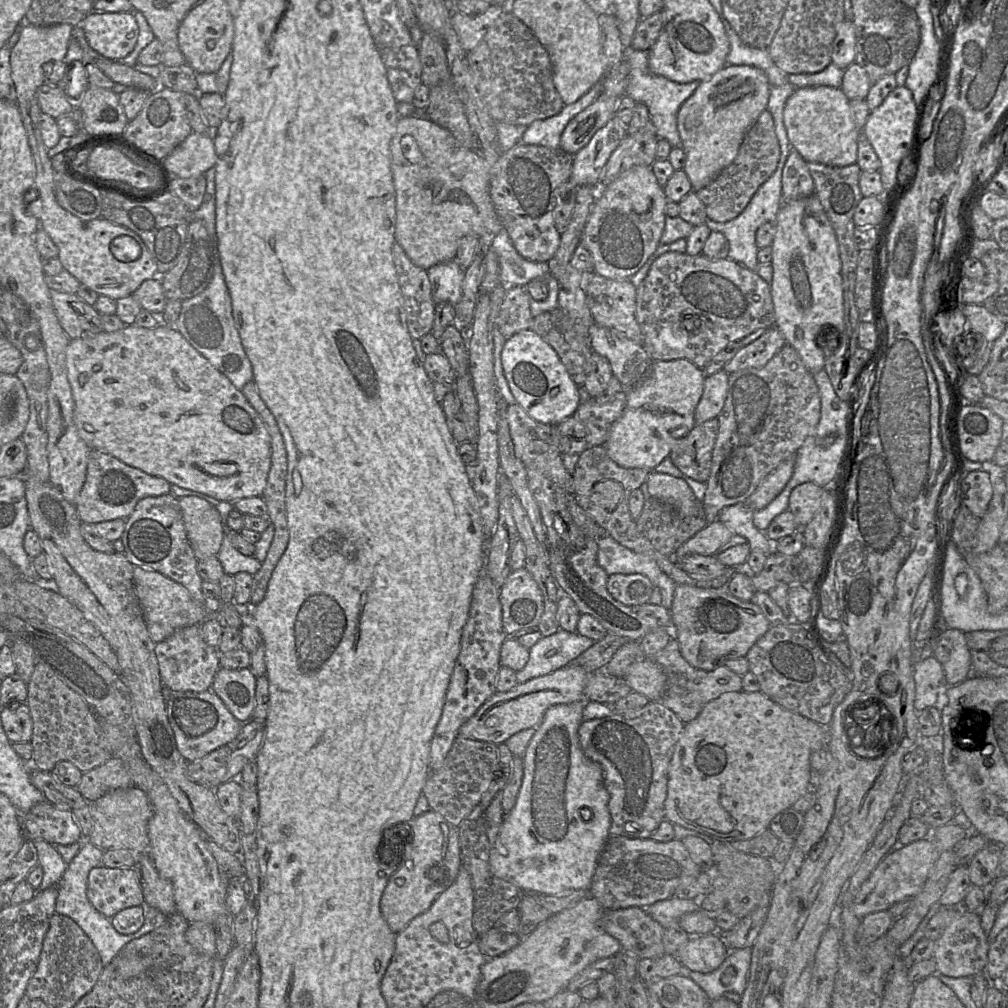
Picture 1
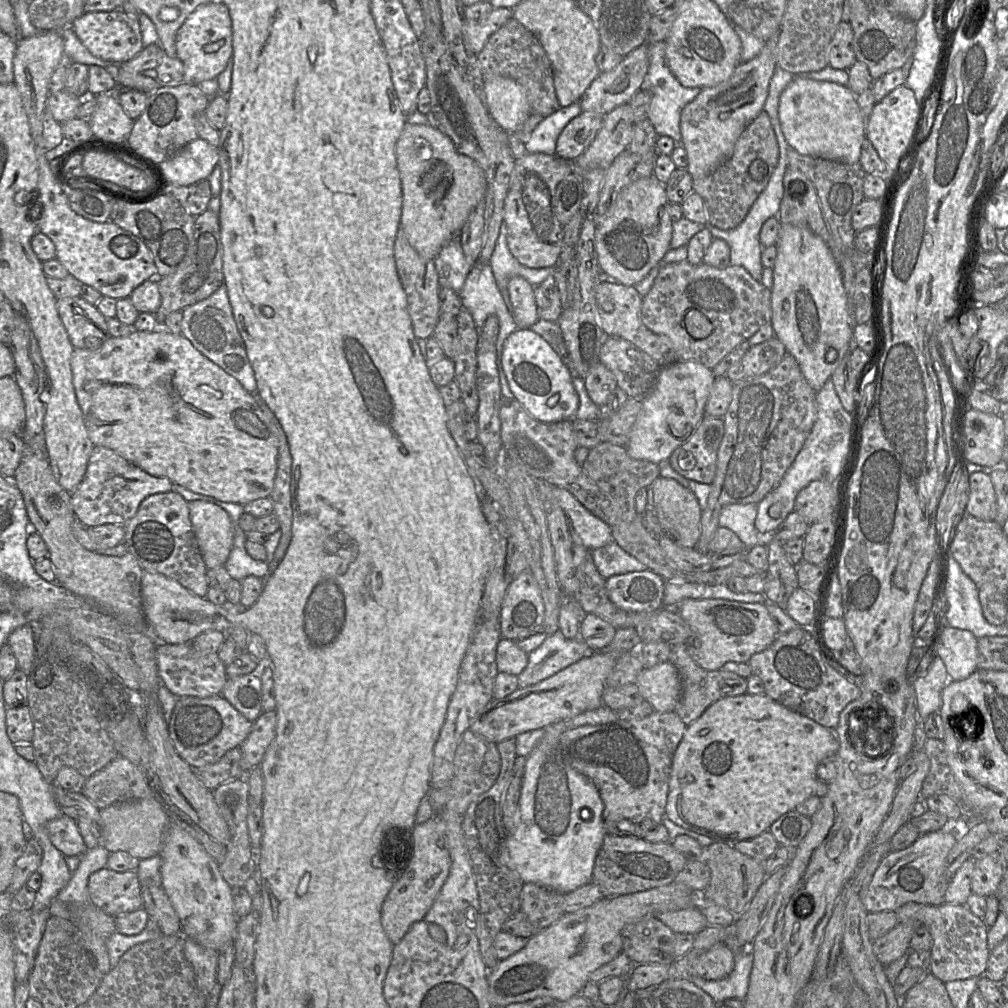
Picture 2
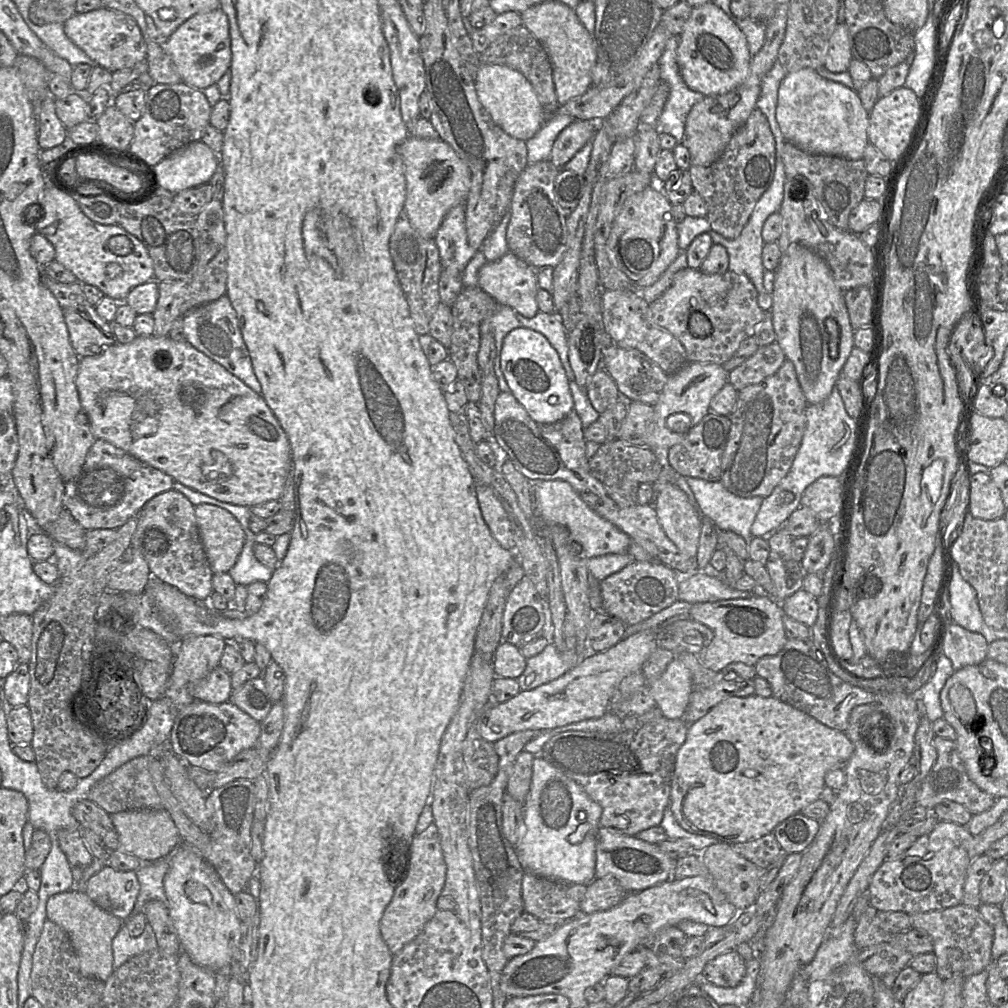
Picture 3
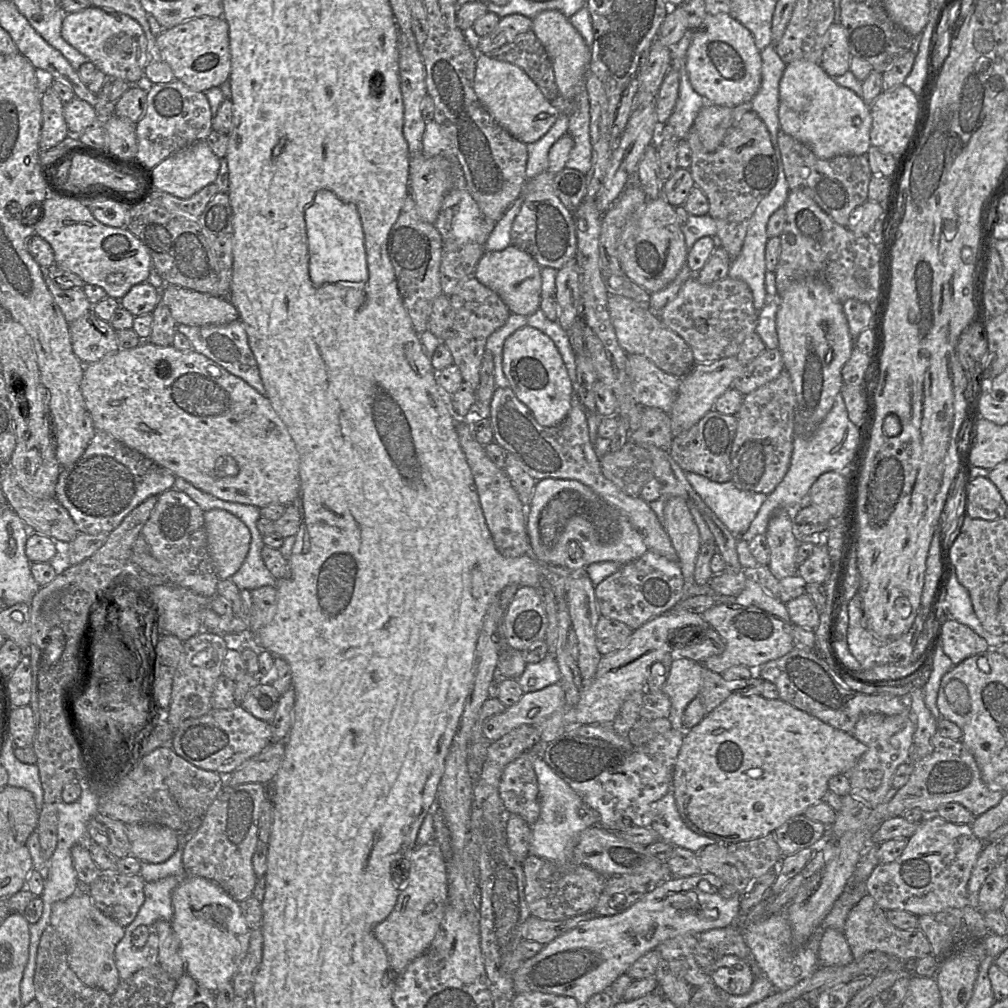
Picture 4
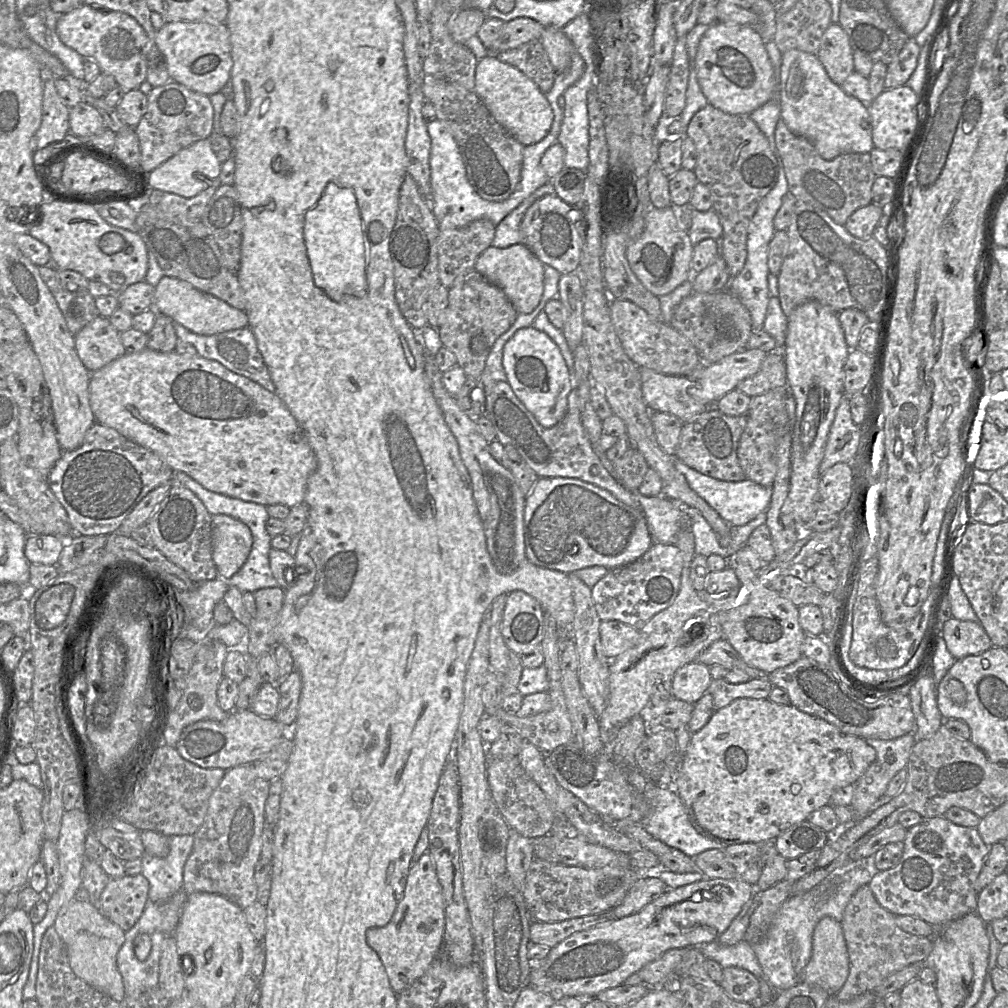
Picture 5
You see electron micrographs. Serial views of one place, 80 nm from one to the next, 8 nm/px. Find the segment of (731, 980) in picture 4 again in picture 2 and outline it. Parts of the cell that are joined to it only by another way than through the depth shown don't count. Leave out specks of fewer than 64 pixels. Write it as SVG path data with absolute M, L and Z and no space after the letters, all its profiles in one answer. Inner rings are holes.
M718 943L693 960L693 975L706 980L720 980L734 969L735 954L725 943Z

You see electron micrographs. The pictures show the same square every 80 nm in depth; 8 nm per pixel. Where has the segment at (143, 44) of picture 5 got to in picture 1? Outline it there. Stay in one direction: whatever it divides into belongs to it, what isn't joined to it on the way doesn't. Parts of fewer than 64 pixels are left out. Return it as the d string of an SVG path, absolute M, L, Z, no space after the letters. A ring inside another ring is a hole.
M91 11L79 25L90 45L101 56L122 60L134 49L139 27L131 12Z

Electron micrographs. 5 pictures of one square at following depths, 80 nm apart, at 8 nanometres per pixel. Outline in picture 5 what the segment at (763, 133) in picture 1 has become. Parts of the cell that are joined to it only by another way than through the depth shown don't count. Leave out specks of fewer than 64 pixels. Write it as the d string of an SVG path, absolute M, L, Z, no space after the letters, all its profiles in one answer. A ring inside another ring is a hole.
M707 105L691 119L686 129L697 152L693 170L699 182L705 184L713 198L713 210L719 217L723 234L721 255L730 276L737 276L747 258L748 227L761 200L774 188L778 179L778 164L766 136L749 114L727 114Z

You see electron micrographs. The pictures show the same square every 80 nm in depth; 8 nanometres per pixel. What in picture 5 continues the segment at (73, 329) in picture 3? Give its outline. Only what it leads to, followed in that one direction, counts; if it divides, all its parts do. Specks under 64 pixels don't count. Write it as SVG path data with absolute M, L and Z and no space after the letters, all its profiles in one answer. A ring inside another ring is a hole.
M100 315L75 335L75 347L89 372L95 372L126 354L120 333L108 318Z

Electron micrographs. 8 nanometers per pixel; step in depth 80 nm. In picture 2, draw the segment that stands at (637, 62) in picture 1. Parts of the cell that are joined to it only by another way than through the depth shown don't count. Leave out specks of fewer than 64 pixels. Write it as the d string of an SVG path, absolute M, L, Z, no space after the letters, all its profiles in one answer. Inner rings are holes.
M665 41L649 43L649 67L645 76L642 90L651 93L651 101L648 108L648 119L653 124L658 136L669 136L676 144L681 144L680 117L683 108L694 100L700 93L700 88L686 88L675 78L666 64Z

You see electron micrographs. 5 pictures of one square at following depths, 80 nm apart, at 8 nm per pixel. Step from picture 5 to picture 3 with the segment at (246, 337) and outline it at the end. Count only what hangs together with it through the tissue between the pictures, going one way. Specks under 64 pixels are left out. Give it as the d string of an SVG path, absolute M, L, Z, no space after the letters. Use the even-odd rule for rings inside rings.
M227 294L192 309L182 317L182 320L186 341L261 395L261 385L254 373L251 357L244 343L236 312Z

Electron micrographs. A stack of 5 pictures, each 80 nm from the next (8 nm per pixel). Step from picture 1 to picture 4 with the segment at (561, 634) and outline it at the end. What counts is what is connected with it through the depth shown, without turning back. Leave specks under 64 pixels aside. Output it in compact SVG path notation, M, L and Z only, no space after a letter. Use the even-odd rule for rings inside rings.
M548 653L538 663L527 663L517 682L523 693L529 693L560 683L560 680L561 673L555 660L555 654Z

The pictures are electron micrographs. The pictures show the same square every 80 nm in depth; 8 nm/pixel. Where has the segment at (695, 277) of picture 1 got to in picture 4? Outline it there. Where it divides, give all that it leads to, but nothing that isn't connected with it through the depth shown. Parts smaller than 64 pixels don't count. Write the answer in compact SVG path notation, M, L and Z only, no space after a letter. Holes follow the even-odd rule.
M692 276L684 282L677 295L664 306L658 317L666 327L688 344L695 363L708 363L735 356L744 339L755 331L759 312L754 308L751 290L744 281L726 277L711 284L701 284Z

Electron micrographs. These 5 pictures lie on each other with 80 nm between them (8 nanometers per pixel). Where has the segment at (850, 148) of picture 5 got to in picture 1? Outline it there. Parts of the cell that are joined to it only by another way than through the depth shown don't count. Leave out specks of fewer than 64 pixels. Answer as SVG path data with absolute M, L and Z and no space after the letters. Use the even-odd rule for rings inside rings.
M830 86L796 88L786 101L783 119L791 149L796 150L805 161L836 167L845 167L857 162L858 136L862 130L858 130L850 109L850 100L841 88Z

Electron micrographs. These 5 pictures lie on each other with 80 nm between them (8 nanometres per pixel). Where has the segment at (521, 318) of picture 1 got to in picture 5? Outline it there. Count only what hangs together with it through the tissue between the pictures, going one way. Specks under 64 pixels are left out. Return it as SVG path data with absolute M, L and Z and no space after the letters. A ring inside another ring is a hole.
M523 244L508 248L488 247L476 260L475 269L505 293L519 314L530 314L539 305L544 288L543 263Z

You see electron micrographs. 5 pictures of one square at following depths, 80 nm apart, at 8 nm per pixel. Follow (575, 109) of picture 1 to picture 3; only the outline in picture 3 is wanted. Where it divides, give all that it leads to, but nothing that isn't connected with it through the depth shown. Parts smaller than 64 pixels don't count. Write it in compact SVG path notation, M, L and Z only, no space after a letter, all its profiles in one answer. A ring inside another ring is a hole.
M557 114L548 117L540 130L526 141L528 164L550 160L554 141L559 133L570 125L573 120L574 118L568 114Z

